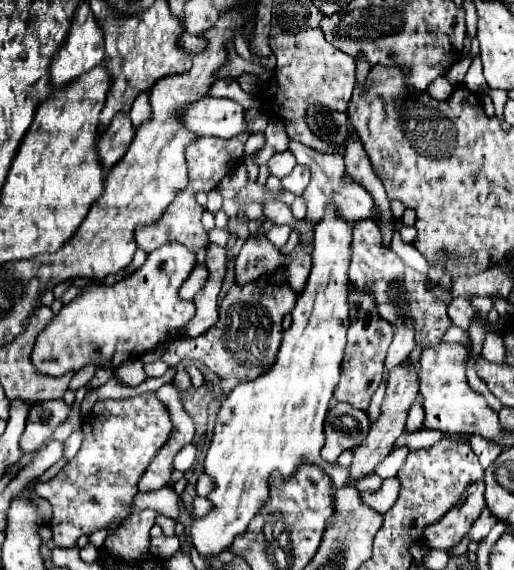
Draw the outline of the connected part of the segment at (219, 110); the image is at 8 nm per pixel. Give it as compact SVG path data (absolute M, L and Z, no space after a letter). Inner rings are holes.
M203 98L185 110L187 128L199 136L233 138L247 132L247 110L235 100Z

